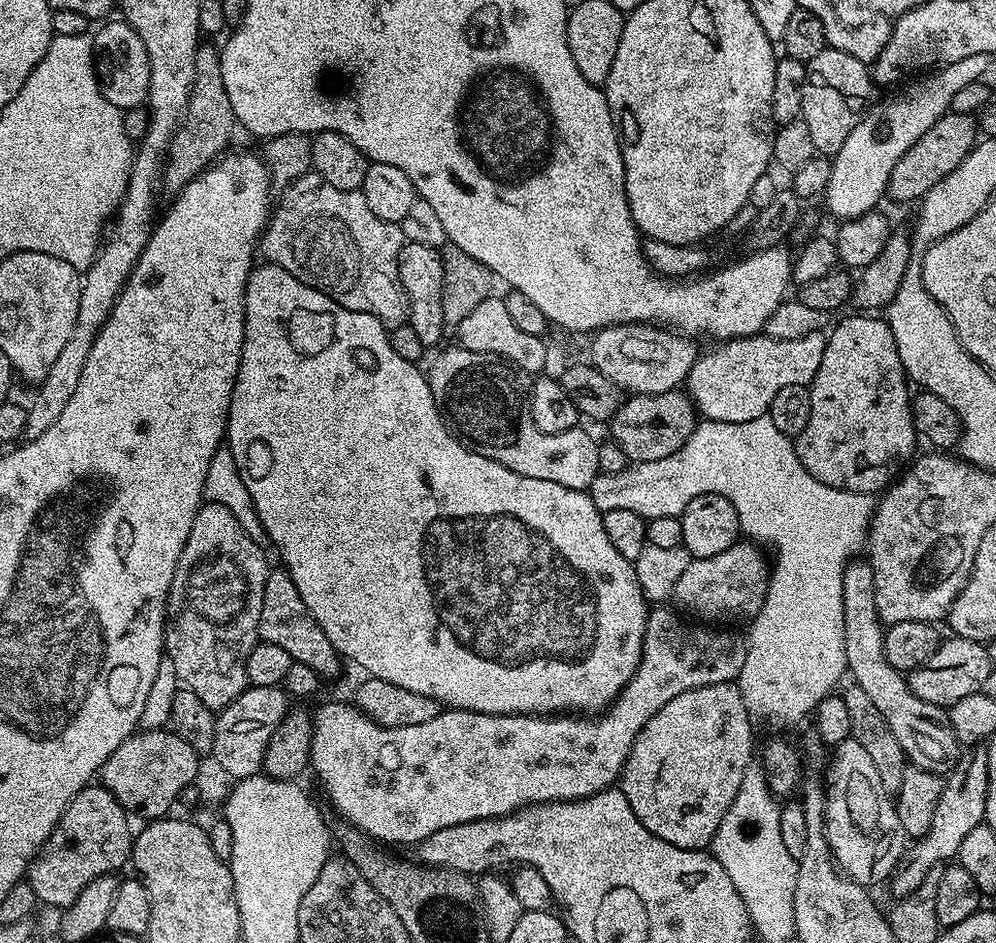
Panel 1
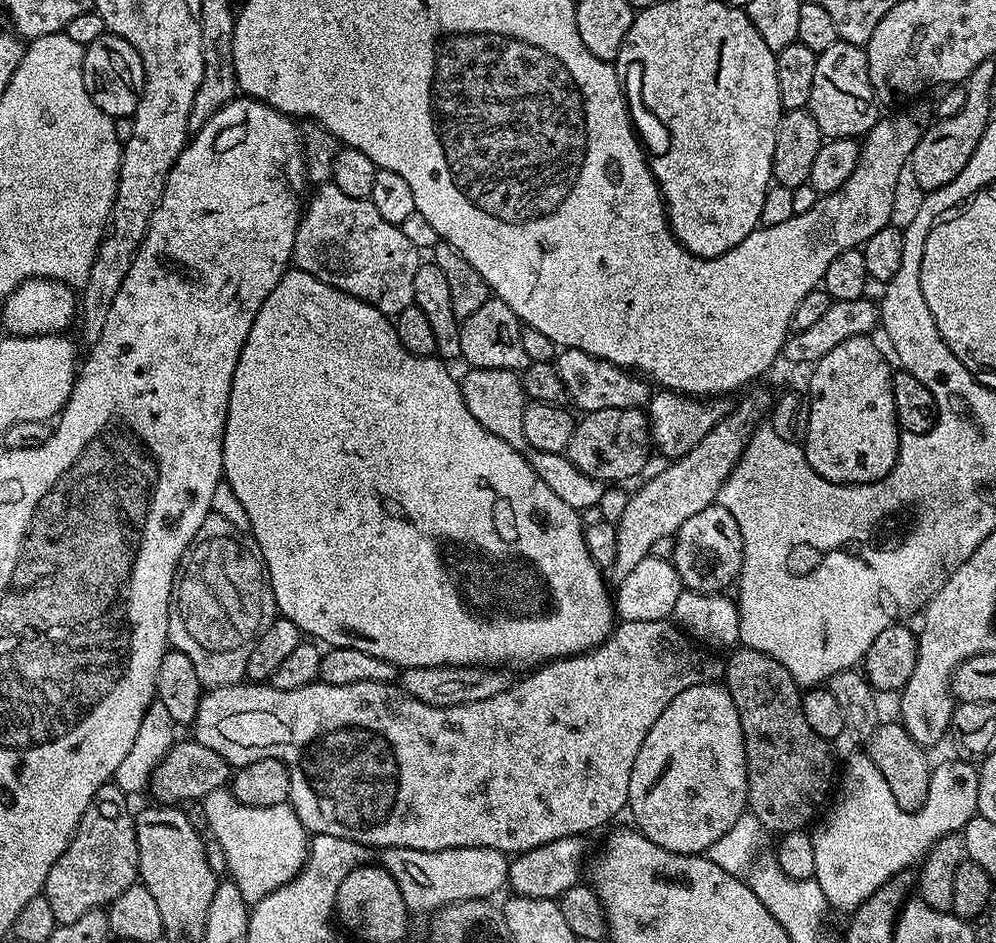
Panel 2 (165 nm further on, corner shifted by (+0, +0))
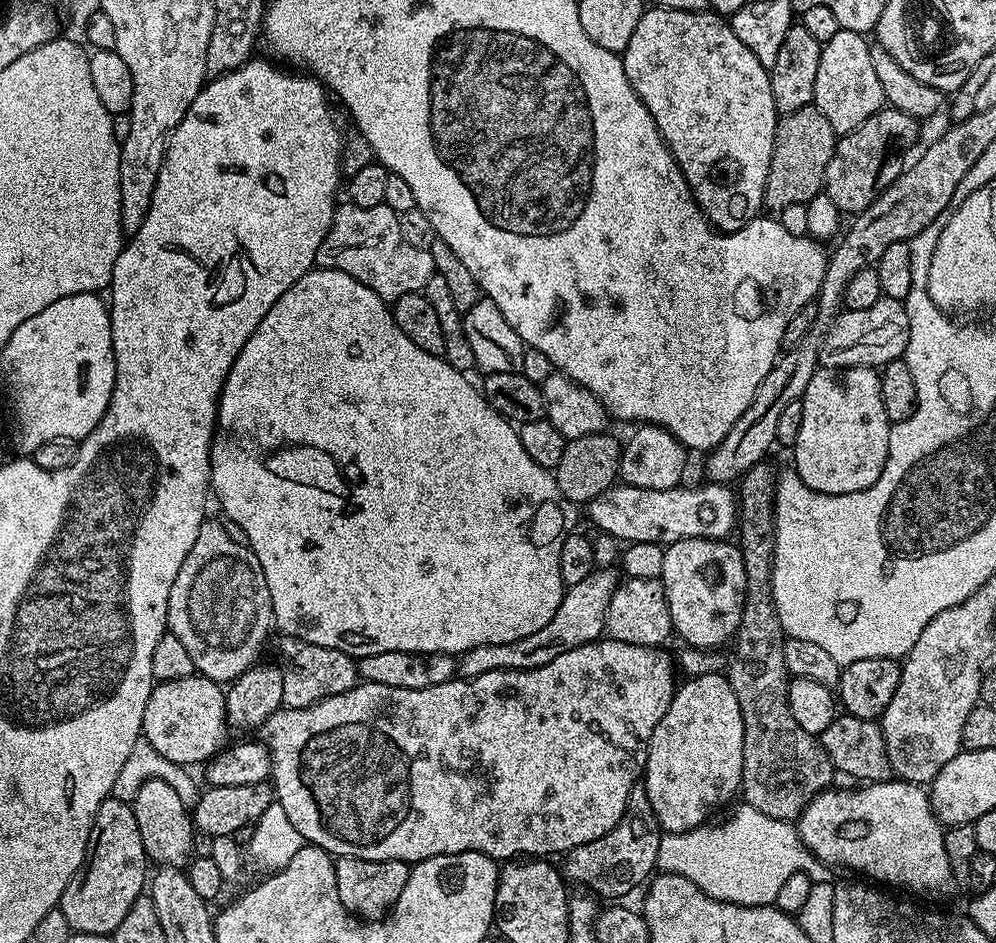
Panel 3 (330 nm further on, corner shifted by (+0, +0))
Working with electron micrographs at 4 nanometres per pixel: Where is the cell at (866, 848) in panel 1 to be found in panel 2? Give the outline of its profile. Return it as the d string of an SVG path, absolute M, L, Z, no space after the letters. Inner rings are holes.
M863 751L856 752L848 761L844 764L844 777L839 777L838 786L840 782L840 793L836 796L836 801L832 804L832 809L828 813L823 813L821 822L817 828L814 828L812 832L812 841L814 842L814 870L816 875L814 877L816 885L822 889L822 891L829 894L834 894L840 899L840 904L845 910L851 910L857 908L862 902L866 902L866 898L870 898L870 894L874 894L879 888L882 887L887 880L899 877L900 871L903 868L908 868L912 863L915 865L918 861L921 861L928 855L928 851L931 850L932 844L938 842L938 838L942 838L946 834L951 832L960 832L966 826L966 822L970 822L972 816L977 815L978 808L978 788L979 788L979 771L975 763L969 762L967 759L959 758L960 760L948 760L941 766L940 772L938 768L938 775L934 774L930 778L930 790L926 794L926 802L916 812L907 812L902 810L902 806L898 806L898 802L894 802L894 794L890 794L890 786L886 786L886 778L882 778L882 770L878 770L878 766L874 766L874 762Z

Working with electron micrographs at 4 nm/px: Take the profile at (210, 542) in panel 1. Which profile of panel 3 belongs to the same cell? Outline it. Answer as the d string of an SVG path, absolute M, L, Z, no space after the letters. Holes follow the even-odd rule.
M206 522L198 530L198 538L194 542L194 546L190 546L190 554L186 554L186 562L182 562L182 570L178 570L178 578L174 578L174 586L170 586L167 631L172 632L174 638L178 638L178 642L182 642L182 646L186 646L186 650L190 653L190 662L194 662L199 675L215 680L217 684L224 686L229 682L235 682L248 668L261 659L260 651L263 650L264 643L268 640L268 631L273 631L273 628L270 586L266 586L266 574L262 574L262 566L258 562L258 558L248 546L237 546L230 538L230 534L226 534L223 523Z

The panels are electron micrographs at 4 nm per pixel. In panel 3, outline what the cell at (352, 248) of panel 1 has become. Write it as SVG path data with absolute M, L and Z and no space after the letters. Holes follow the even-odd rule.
M341 203L322 246L318 246L316 264L350 274L350 278L362 282L362 286L370 286L370 290L386 302L402 298L402 294L423 292L426 282L436 275L431 251L418 250L402 238L399 215L385 204L363 208Z

